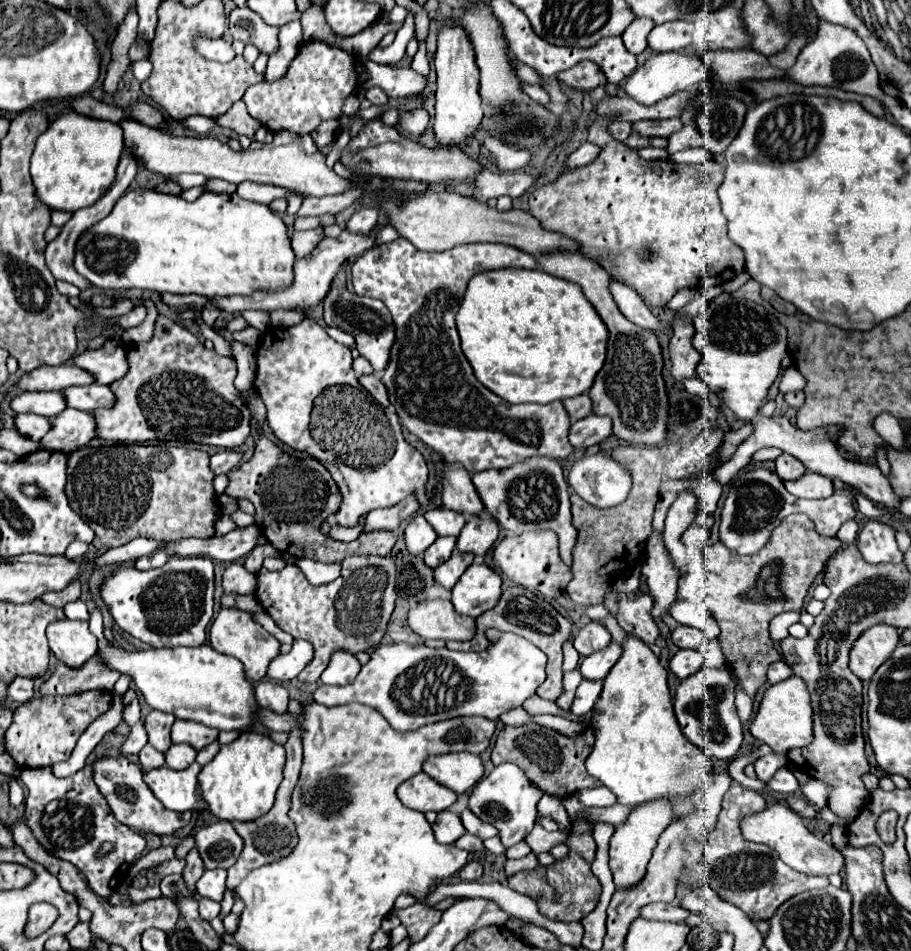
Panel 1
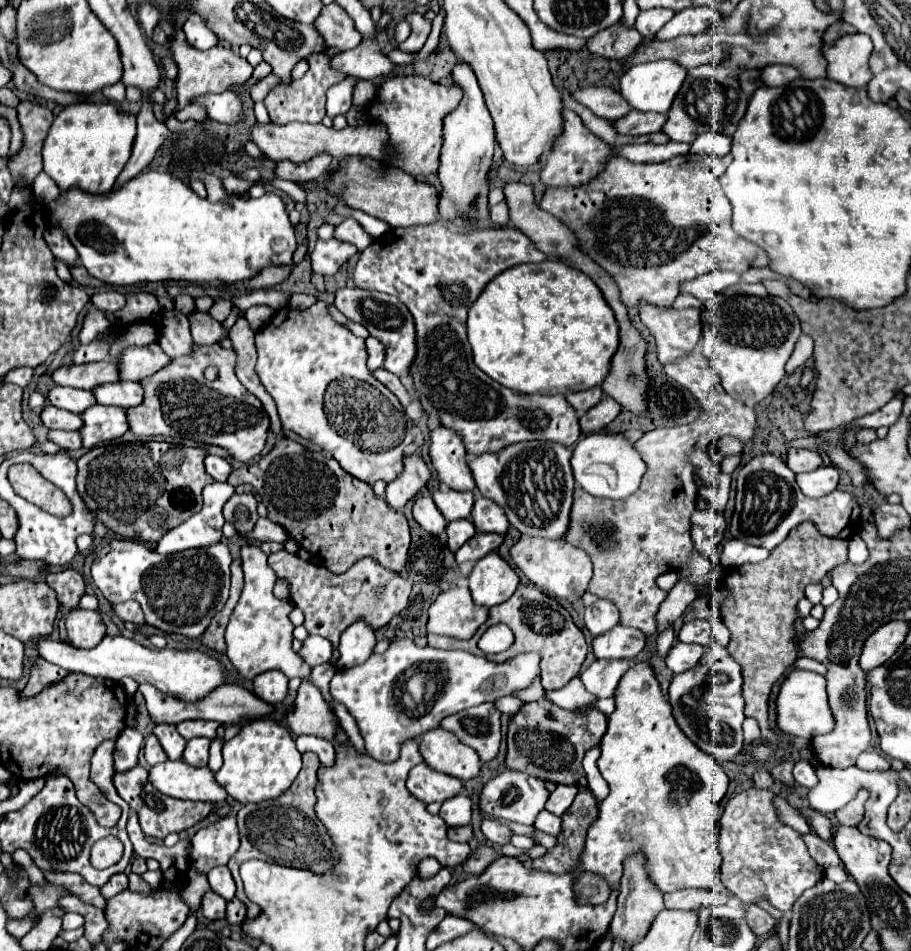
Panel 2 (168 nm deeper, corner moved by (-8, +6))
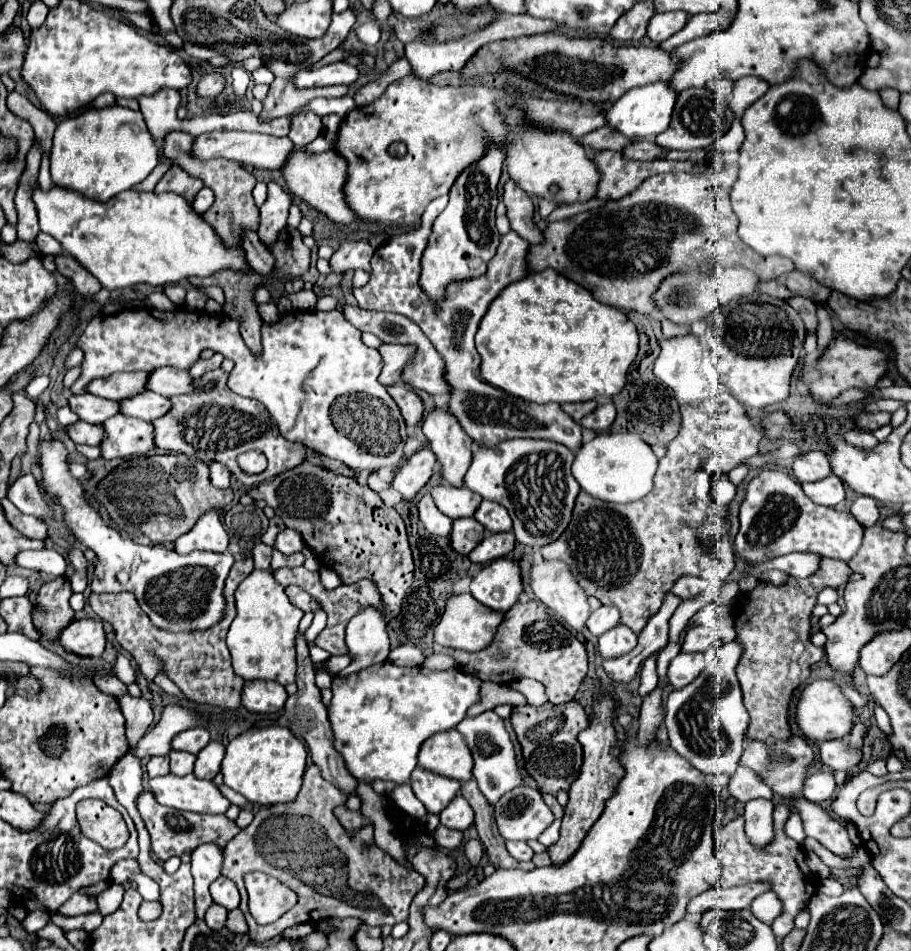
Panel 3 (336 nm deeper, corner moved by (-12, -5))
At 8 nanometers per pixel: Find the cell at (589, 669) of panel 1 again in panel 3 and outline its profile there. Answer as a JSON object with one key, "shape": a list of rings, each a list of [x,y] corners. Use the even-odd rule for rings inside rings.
{"shape":[[[620,624],[616,626],[616,630],[608,630],[608,634],[602,634],[598,638],[598,652],[604,660],[620,658],[626,656],[636,644],[638,644],[636,634],[632,634],[632,630]]]}

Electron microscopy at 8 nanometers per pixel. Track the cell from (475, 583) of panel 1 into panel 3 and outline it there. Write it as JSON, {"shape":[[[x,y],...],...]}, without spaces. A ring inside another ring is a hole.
{"shape":[[[492,560],[472,578],[470,594],[496,612],[508,612],[522,592],[520,568],[508,560]]]}

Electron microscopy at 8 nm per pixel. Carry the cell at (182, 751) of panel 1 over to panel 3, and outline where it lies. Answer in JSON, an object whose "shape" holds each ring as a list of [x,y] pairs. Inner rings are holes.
{"shape":[[[210,742],[206,748],[202,748],[194,764],[194,776],[202,780],[212,780],[220,770],[224,750],[226,748],[220,742]]]}

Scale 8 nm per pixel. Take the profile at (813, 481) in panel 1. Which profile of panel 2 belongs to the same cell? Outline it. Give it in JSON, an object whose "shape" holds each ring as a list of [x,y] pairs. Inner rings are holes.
{"shape":[[[822,465],[810,473],[798,473],[796,481],[798,481],[804,495],[824,497],[836,489],[838,477],[840,477],[840,473],[834,465]]]}

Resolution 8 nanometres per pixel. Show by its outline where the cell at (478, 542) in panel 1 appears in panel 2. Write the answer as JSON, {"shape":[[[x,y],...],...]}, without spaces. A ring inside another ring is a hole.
{"shape":[[[478,497],[474,501],[470,517],[478,531],[484,531],[484,533],[506,533],[508,531],[508,519],[504,515],[504,509],[492,499]]]}

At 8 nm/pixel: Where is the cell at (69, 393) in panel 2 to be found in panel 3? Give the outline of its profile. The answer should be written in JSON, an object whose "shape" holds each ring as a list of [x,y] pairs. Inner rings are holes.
{"shape":[[[80,394],[80,396],[70,396],[68,406],[72,408],[74,414],[78,414],[80,420],[88,424],[102,424],[110,416],[118,414],[118,402],[106,400],[106,398],[96,398],[92,394]]]}

